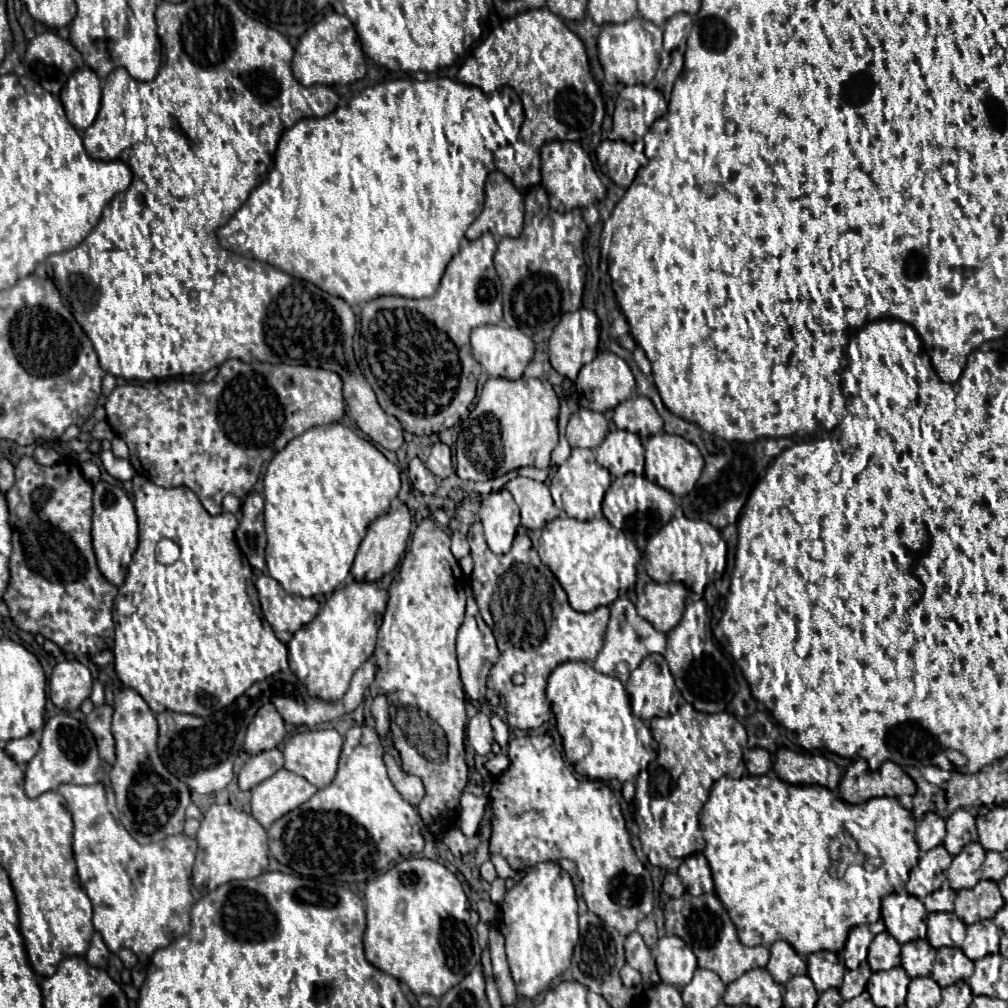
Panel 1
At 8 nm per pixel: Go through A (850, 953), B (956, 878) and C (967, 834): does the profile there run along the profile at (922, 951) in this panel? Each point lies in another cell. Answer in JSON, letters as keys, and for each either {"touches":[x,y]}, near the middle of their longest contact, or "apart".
{"A":"apart","B":"apart","C":"apart"}

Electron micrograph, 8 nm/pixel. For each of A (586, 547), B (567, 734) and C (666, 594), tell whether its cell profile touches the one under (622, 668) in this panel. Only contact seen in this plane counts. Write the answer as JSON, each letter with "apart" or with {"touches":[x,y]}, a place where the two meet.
{"A":{"touches":[617,598]},"B":{"touches":[607,674]},"C":{"touches":[649,621]}}

